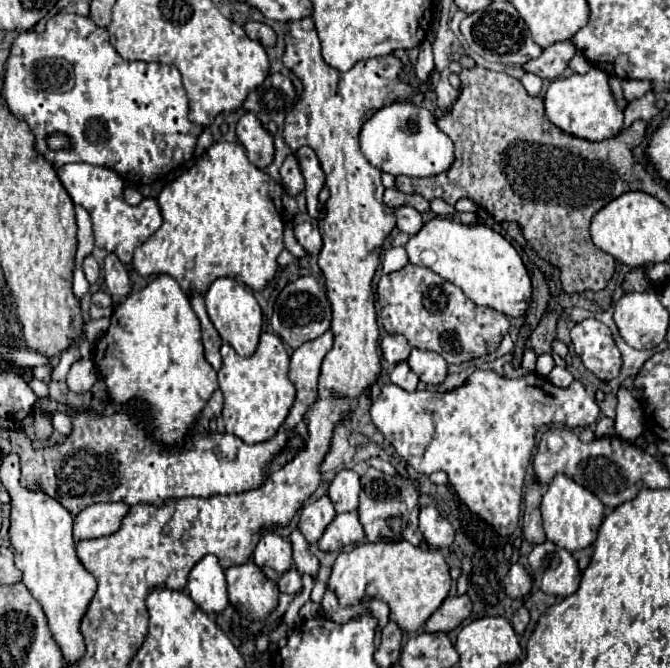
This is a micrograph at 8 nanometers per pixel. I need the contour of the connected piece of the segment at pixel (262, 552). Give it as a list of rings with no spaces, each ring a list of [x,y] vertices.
[[[266,533],[254,549],[254,563],[264,571],[264,575],[268,575],[268,579],[278,581],[280,575],[292,567],[290,541],[276,533]]]

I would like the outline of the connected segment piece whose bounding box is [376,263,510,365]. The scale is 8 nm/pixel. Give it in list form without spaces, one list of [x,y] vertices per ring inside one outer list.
[[[408,263],[394,273],[382,275],[376,293],[382,307],[380,319],[388,333],[400,333],[412,347],[436,351],[448,363],[460,365],[464,361],[488,355],[492,339],[496,349],[510,327],[510,321],[504,313],[472,303],[462,289],[442,279],[428,267]]]

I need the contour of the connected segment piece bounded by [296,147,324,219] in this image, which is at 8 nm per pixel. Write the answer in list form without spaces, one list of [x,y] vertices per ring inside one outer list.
[[[300,147],[296,151],[298,163],[300,163],[300,171],[304,175],[304,195],[308,199],[308,213],[314,219],[322,219],[324,211],[322,205],[318,203],[318,193],[324,187],[324,173],[320,167],[320,161],[316,157],[316,153],[310,147]]]

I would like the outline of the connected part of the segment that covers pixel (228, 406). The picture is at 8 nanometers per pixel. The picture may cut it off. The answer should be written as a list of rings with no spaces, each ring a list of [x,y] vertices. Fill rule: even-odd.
[[[262,333],[258,349],[252,357],[240,357],[228,343],[222,343],[222,369],[218,371],[220,389],[224,393],[224,425],[226,431],[244,443],[264,443],[276,435],[286,421],[294,403],[296,389],[288,379],[290,355],[282,339],[274,333]]]

